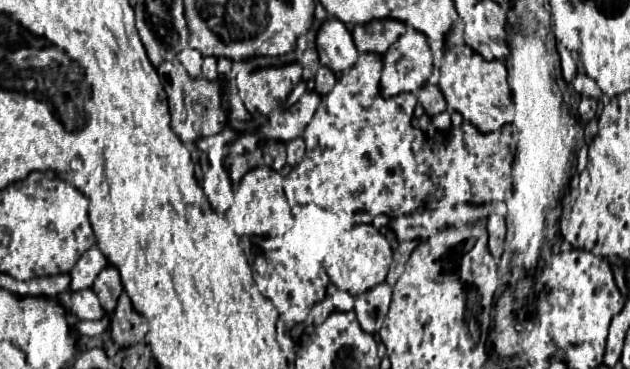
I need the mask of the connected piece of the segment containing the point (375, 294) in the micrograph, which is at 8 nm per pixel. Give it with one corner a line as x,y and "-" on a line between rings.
380,283
374,289
366,291
364,295
358,295
354,301
354,313
362,329
376,335
382,329
390,303
392,303
392,287
388,283

